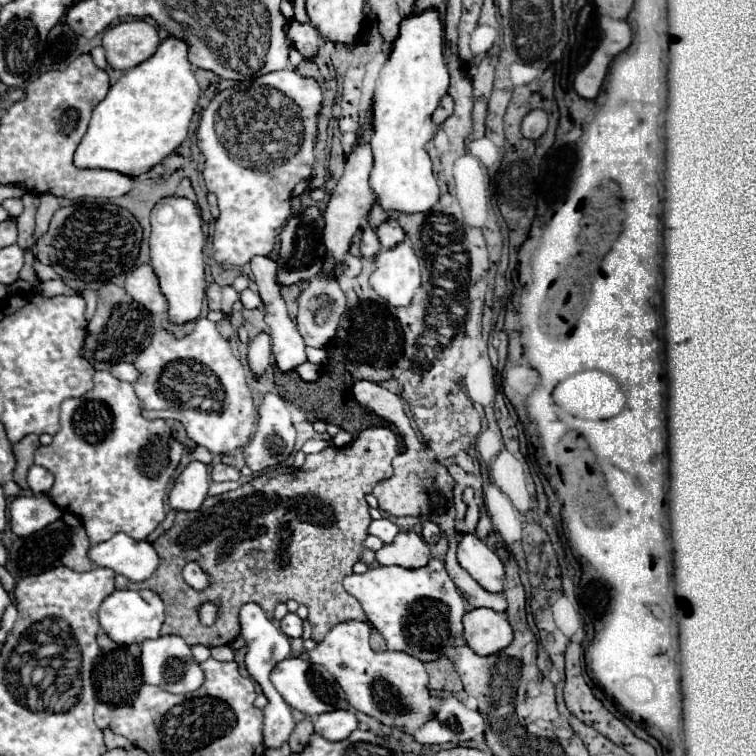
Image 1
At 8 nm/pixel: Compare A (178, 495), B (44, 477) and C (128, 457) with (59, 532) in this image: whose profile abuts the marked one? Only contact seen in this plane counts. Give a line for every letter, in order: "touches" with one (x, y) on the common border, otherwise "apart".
A: apart
B: apart
C: touches (87, 534)

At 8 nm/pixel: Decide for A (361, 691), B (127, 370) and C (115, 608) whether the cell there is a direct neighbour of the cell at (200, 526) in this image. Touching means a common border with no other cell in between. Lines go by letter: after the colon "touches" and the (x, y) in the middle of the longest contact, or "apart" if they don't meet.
A: touches (341, 622)
B: apart
C: touches (154, 592)

